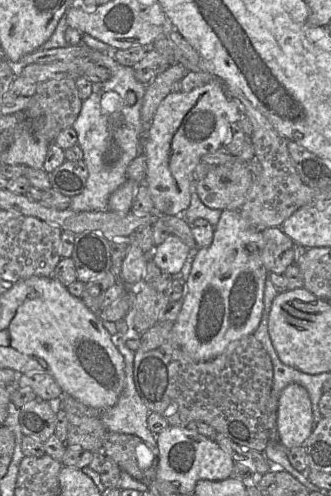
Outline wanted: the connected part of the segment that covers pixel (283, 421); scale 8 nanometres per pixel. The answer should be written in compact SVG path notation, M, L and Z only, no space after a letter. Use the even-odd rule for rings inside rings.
M296 383L280 393L277 408L277 430L287 448L303 446L313 431L312 405L307 390Z

